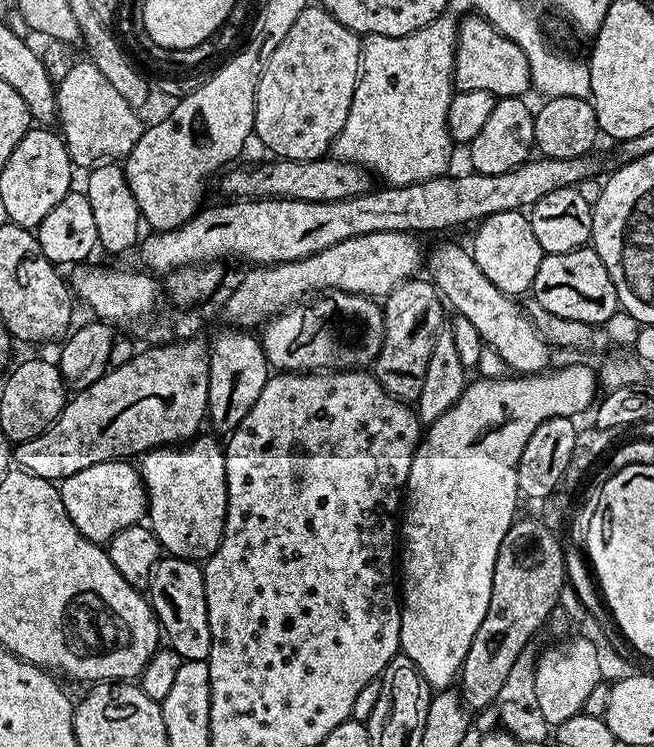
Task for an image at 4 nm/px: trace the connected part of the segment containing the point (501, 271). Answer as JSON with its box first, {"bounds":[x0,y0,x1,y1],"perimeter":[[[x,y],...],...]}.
{"bounds":[470,210,546,298],"perimeter":[[[520,210],[499,212],[479,221],[476,230],[470,251],[474,262],[478,262],[478,270],[482,270],[482,274],[486,274],[486,278],[508,296],[520,298],[523,292],[527,293],[546,255],[542,246],[538,246],[538,238],[534,238],[531,219]]]}

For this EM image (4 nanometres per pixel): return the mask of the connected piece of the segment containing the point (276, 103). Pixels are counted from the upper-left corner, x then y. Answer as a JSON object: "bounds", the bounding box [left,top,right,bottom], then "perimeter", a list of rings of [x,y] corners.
{"bounds":[255,8,362,160],"perimeter":[[[304,8],[260,72],[256,87],[255,139],[260,139],[272,151],[271,155],[281,160],[318,160],[327,157],[328,147],[331,144],[333,147],[339,141],[340,131],[346,126],[350,102],[354,98],[356,83],[360,80],[361,59],[362,40],[357,33],[342,26],[342,22],[338,22],[338,18],[334,18],[325,8]]]}

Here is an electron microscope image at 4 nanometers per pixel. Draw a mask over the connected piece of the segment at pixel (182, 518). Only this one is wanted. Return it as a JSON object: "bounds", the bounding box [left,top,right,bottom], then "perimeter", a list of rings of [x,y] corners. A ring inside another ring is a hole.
{"bounds":[138,434,228,562],"perimeter":[[[200,434],[183,446],[154,448],[142,456],[138,471],[148,491],[147,523],[168,556],[203,562],[209,560],[222,542],[228,487],[224,465],[225,445],[215,435]]]}

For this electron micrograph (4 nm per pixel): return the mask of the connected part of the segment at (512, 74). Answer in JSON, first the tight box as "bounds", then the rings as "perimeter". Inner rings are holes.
{"bounds":[452,14,532,97],"perimeter":[[[469,14],[456,29],[456,57],[452,67],[452,82],[456,92],[486,90],[491,96],[523,97],[532,88],[530,62],[526,54],[510,38],[506,38],[478,15]]]}

